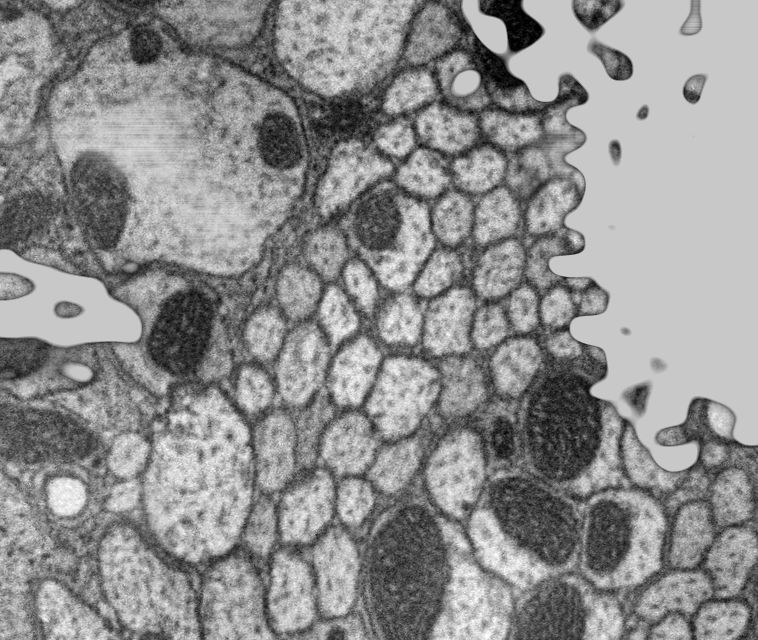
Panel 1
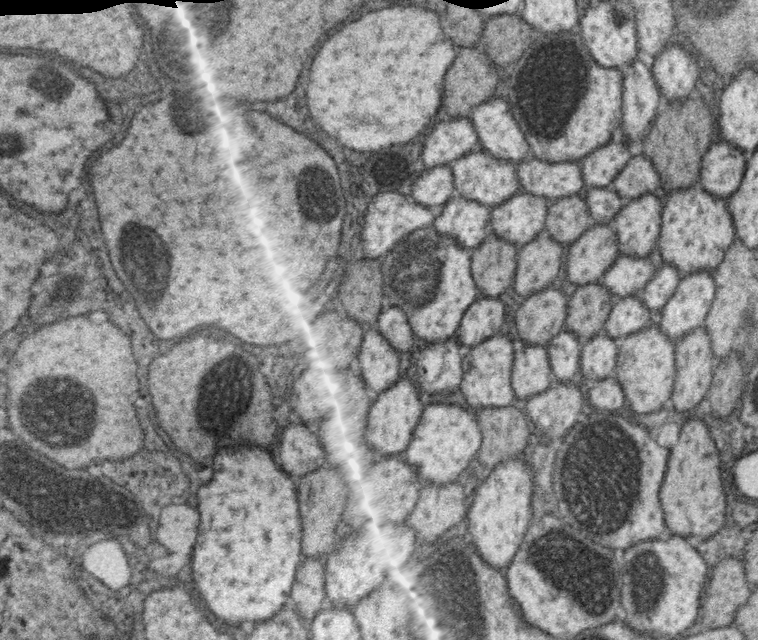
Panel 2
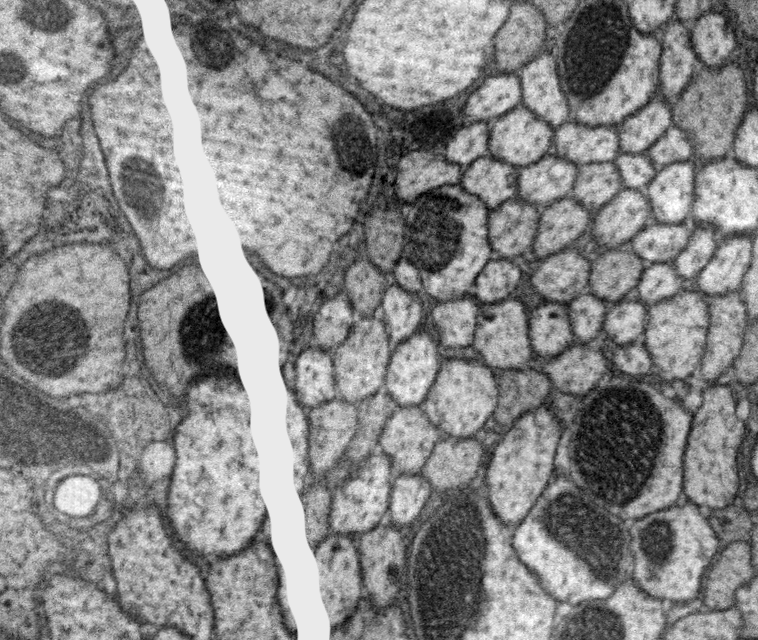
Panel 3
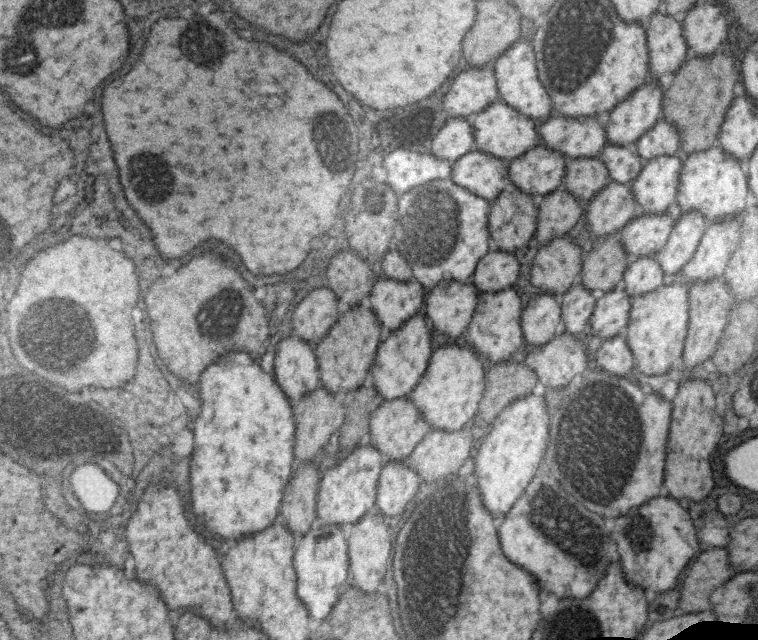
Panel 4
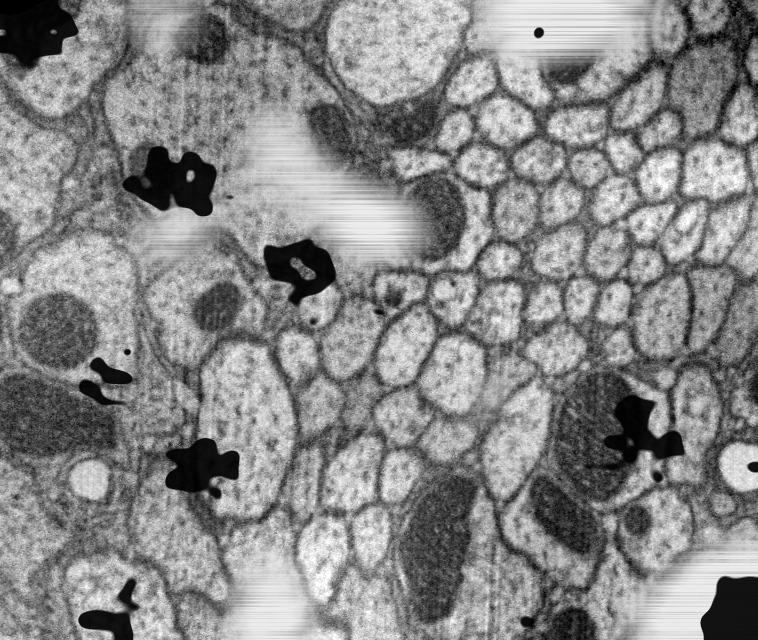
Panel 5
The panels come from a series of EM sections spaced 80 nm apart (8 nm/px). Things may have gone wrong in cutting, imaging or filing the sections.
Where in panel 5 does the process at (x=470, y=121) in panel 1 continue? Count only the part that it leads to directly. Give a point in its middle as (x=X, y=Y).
(x=502, y=121)

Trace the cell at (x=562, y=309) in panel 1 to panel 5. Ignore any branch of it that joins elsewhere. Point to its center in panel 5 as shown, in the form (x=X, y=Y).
(x=614, y=308)

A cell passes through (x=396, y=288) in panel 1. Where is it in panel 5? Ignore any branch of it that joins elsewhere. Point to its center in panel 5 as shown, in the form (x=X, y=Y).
(x=444, y=223)

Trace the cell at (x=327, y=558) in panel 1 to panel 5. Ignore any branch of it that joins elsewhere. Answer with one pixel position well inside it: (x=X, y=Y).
(x=371, y=532)

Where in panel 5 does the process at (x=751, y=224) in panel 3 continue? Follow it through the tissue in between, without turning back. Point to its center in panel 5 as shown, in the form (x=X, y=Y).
(x=713, y=172)

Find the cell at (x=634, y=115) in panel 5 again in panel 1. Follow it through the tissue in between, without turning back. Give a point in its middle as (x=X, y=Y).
(x=560, y=122)

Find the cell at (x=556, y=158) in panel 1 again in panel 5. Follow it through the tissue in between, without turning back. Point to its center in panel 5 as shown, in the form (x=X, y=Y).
(x=625, y=156)

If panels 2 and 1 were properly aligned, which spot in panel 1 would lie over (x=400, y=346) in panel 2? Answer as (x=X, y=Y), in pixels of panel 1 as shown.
(x=361, y=286)

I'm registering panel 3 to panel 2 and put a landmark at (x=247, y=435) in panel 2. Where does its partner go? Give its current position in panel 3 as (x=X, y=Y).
(x=226, y=380)

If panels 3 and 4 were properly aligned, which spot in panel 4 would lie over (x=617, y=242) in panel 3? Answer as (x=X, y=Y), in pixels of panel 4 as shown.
(x=603, y=245)

